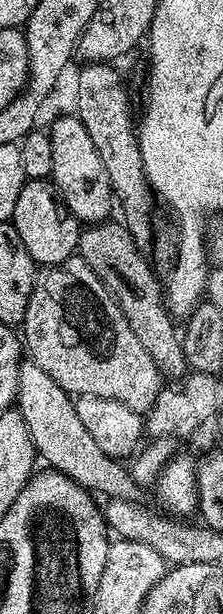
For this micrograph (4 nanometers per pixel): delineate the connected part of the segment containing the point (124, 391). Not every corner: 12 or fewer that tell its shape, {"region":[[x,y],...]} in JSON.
{"region":[[80,260],[38,273],[23,346],[145,416],[161,369]]}

